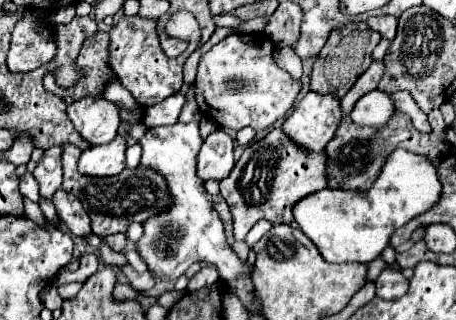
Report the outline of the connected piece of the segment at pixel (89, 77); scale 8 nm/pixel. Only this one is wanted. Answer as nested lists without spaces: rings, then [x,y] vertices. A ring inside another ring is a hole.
[[[97,30],[91,38],[87,38],[81,46],[81,52],[77,56],[77,66],[83,72],[79,82],[71,88],[61,88],[55,82],[55,74],[47,72],[43,78],[45,90],[67,98],[71,96],[73,100],[83,98],[83,96],[101,96],[103,94],[103,84],[107,76],[111,74],[109,62],[107,62],[107,48],[109,48],[109,32],[107,30]]]

